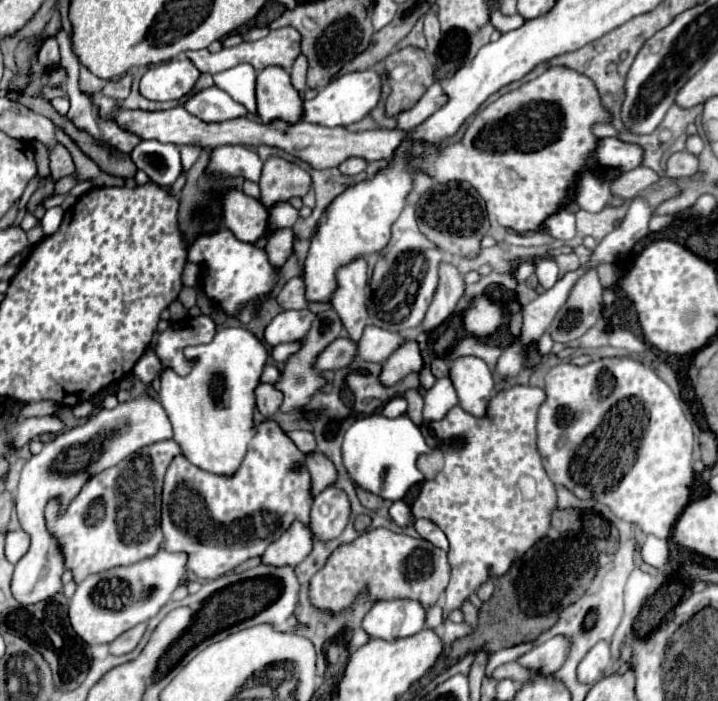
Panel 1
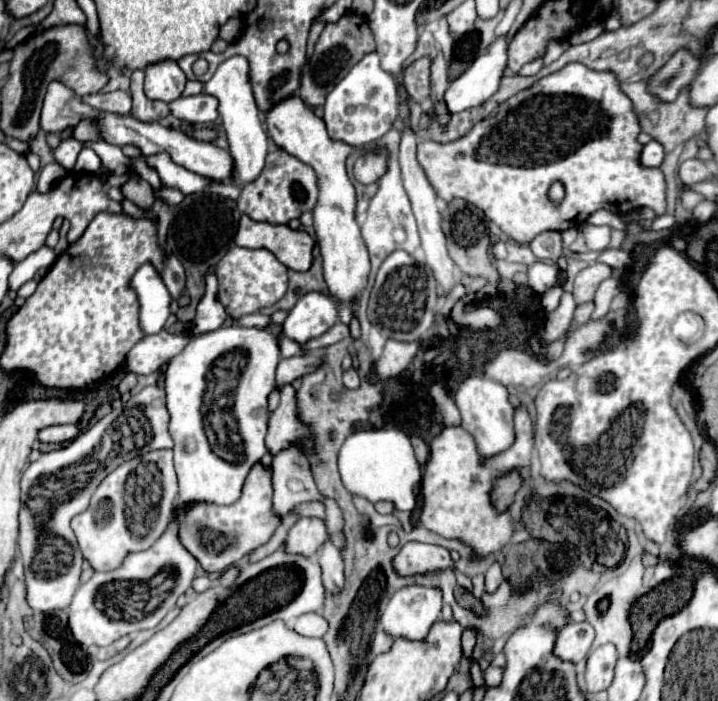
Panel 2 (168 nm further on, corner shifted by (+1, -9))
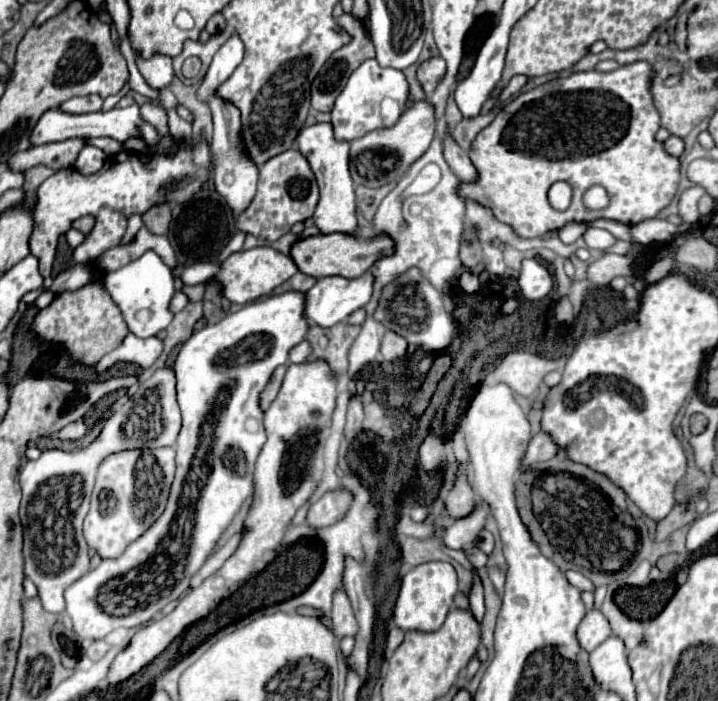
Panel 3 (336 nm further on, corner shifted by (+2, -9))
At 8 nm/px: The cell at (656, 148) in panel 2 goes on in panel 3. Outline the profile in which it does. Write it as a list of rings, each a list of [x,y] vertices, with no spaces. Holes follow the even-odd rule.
[[[668,137],[666,141],[664,141],[664,149],[666,149],[666,153],[670,153],[670,155],[674,155],[674,157],[678,157],[682,151],[684,151],[684,141],[680,139],[680,137]]]

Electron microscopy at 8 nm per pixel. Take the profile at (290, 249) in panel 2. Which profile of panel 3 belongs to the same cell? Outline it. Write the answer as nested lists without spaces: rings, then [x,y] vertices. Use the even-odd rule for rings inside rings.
[[[330,233],[330,235],[316,235],[316,237],[306,237],[298,239],[290,247],[290,257],[296,263],[296,267],[312,277],[328,277],[328,275],[342,275],[342,277],[360,277],[364,271],[370,269],[370,265],[394,251],[394,243],[390,237],[374,237],[374,239],[360,239],[352,235],[342,235],[342,233]]]

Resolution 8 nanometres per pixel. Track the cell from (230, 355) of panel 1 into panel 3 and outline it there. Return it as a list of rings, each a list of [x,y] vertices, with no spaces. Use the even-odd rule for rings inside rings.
[[[290,291],[284,295],[270,295],[264,301],[250,303],[240,311],[230,313],[216,325],[204,327],[182,345],[174,361],[182,429],[176,441],[176,477],[170,489],[166,511],[140,539],[130,543],[118,559],[104,559],[96,569],[88,571],[66,589],[66,613],[72,619],[74,631],[82,639],[104,639],[118,627],[140,627],[160,613],[170,601],[178,599],[190,587],[190,577],[204,565],[212,547],[240,511],[242,503],[254,495],[254,463],[262,445],[266,443],[260,395],[274,369],[282,363],[288,363],[288,351],[304,339],[308,323],[302,311],[304,293]],[[220,395],[224,399],[220,407],[216,407]],[[206,423],[212,427],[212,441],[206,453],[198,453]]]

